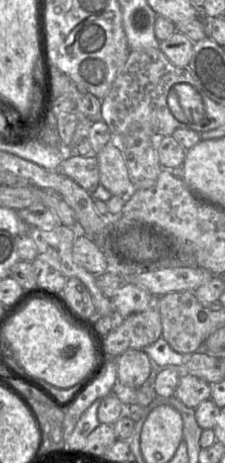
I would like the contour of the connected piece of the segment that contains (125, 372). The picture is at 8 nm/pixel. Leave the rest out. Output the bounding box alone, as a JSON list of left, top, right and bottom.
[117,349,152,388]

